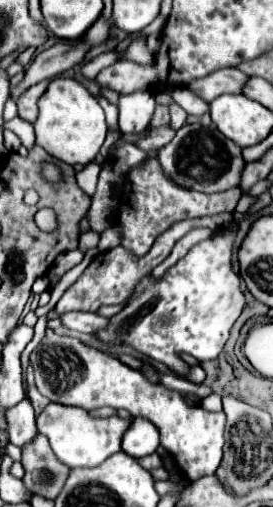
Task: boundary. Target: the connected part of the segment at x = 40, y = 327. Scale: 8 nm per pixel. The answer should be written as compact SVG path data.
M48 314L38 318L38 321L34 326L34 337L21 354L21 366L23 370L22 372L23 386L25 390L27 389L26 371L29 365L29 356L41 344L41 341L44 338L47 329L47 320L48 320Z

